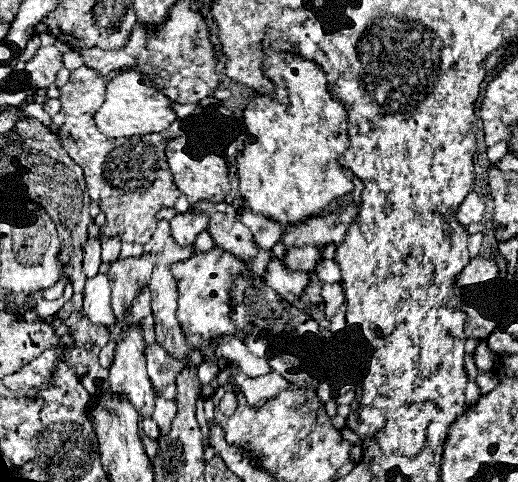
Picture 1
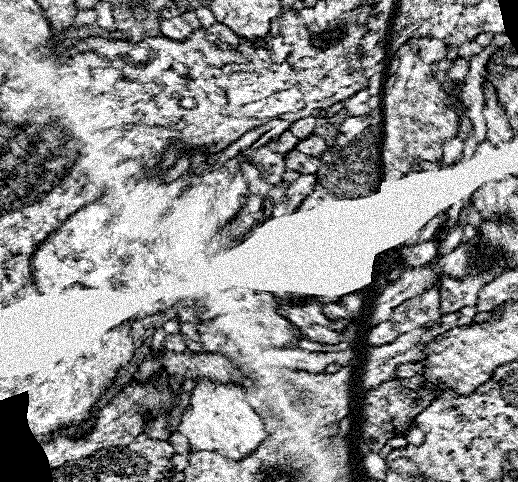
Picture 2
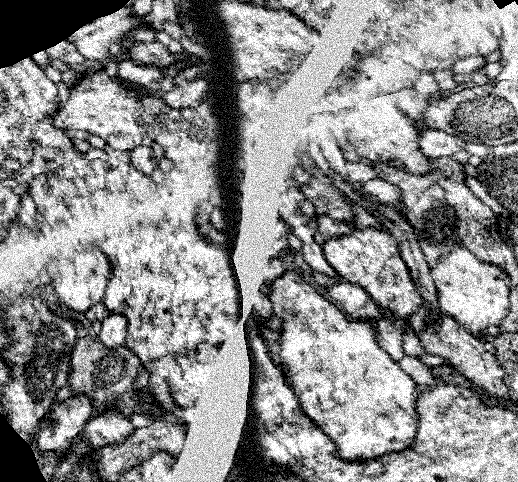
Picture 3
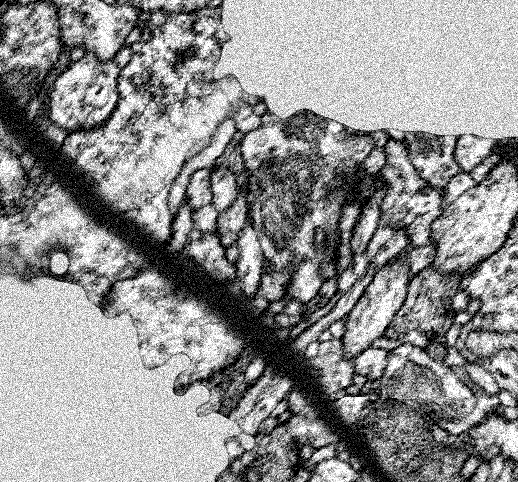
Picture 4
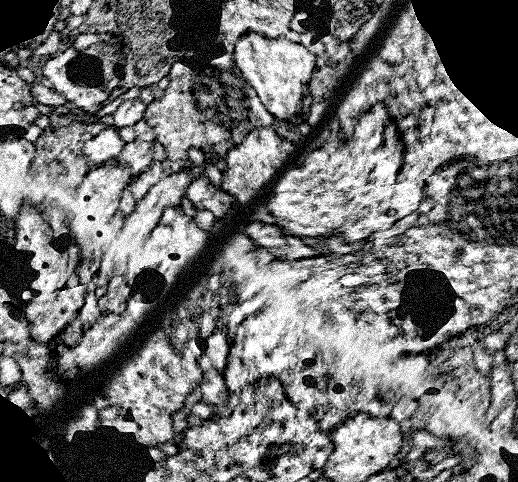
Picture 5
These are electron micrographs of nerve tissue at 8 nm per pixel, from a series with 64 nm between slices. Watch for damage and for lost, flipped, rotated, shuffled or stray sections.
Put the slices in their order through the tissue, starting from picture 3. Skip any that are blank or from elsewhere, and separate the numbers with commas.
3, 4, 2, 5, 1

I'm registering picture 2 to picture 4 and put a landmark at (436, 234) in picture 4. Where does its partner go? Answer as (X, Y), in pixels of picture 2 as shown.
(422, 354)

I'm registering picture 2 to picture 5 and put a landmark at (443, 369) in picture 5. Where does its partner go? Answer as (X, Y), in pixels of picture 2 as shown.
(143, 14)

